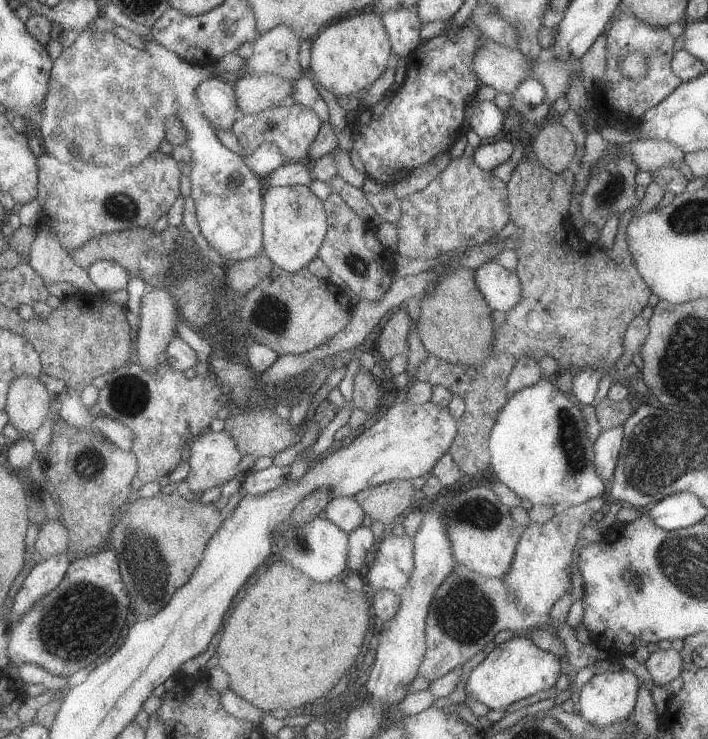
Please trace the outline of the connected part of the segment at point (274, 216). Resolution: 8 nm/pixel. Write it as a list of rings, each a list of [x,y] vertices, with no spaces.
[[[307,186],[264,187],[262,194],[262,250],[273,266],[294,273],[306,267],[323,242],[326,214],[322,200]]]

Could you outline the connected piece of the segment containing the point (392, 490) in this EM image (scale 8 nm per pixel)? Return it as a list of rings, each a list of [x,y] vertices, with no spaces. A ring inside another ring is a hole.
[[[392,480],[359,491],[353,498],[373,522],[393,523],[412,502],[411,480]]]

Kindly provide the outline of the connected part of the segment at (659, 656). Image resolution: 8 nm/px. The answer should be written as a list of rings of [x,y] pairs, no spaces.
[[[655,648],[646,658],[644,666],[648,670],[654,684],[663,686],[674,678],[681,676],[682,655],[674,649],[661,650]]]

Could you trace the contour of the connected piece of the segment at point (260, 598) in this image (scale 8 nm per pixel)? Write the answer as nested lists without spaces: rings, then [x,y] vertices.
[[[273,558],[257,572],[257,582],[245,590],[245,596],[235,602],[219,635],[215,653],[218,655],[218,666],[229,677],[228,688],[267,713],[273,708],[290,711],[291,708],[312,703],[315,698],[322,699],[339,678],[352,669],[363,646],[372,614],[367,592],[367,589],[350,590],[343,585],[342,577],[326,583],[315,582],[281,558]]]

